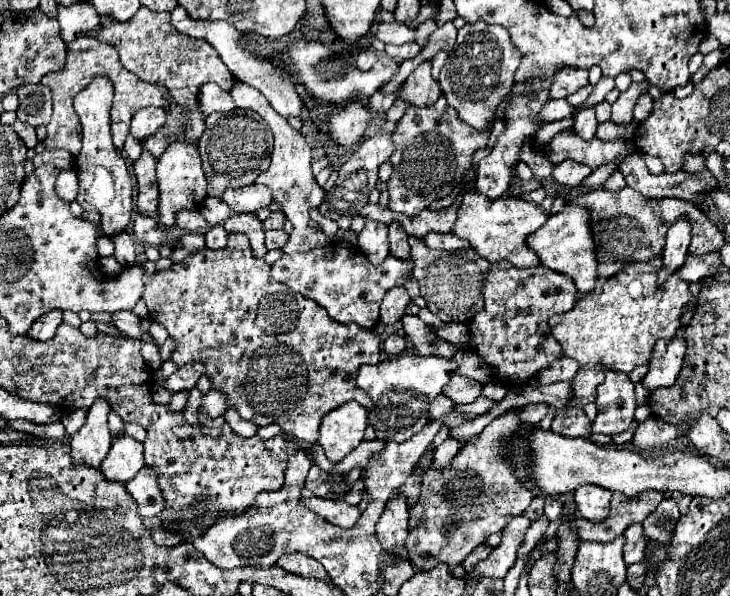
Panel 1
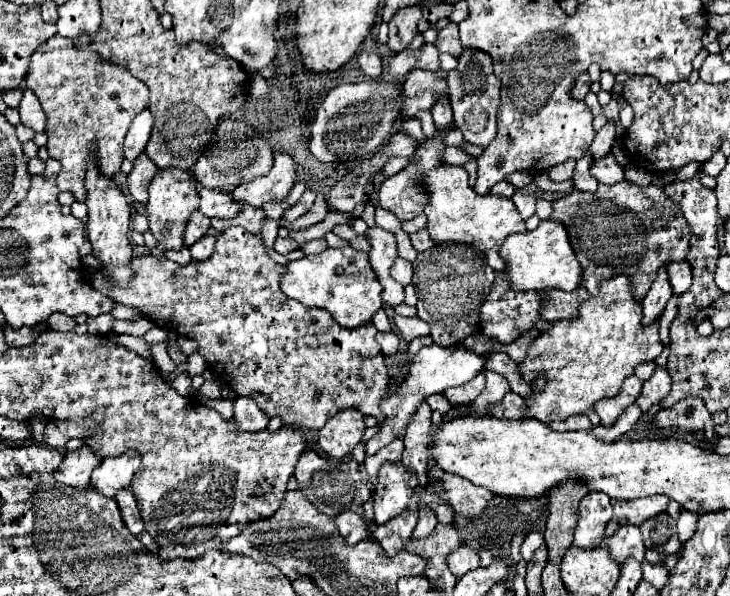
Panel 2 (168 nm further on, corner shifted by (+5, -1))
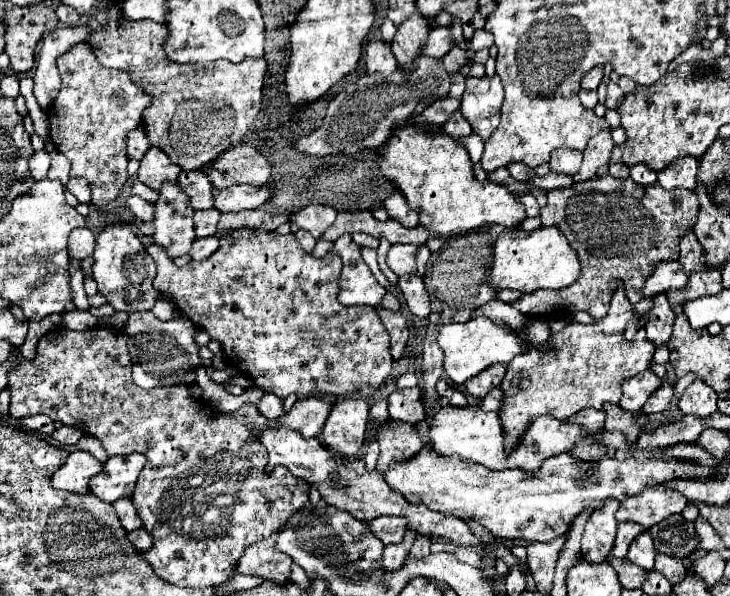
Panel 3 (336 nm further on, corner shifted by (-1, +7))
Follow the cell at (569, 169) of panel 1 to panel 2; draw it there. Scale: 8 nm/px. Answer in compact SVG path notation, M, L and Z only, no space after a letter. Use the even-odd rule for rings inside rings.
M567 160L559 166L553 166L547 170L549 178L555 180L555 182L563 182L563 180L569 180L573 176L573 168L575 168L575 160Z

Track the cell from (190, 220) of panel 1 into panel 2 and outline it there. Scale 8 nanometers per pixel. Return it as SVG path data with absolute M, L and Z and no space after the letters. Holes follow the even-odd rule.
M193 212L187 228L185 228L185 244L191 246L197 240L201 240L211 228L211 220L207 216L203 216L201 212Z

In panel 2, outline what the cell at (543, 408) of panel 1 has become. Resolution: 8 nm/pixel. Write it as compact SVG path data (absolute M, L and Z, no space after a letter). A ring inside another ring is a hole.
M507 392L501 404L489 408L489 414L493 414L495 418L525 418L525 400L515 392Z

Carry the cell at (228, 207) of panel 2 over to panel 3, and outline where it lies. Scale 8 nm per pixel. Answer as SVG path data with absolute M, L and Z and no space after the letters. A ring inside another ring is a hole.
M201 168L191 170L191 172L181 172L179 174L179 184L187 192L187 196L191 198L191 204L193 204L195 210L211 208L215 204L213 184L211 184L211 180L205 176L205 172Z

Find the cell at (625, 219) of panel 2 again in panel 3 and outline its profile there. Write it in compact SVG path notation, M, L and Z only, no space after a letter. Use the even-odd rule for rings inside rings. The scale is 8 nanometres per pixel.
M595 176L571 188L551 190L549 202L541 208L541 224L557 226L567 236L569 244L581 260L581 276L575 284L563 290L535 290L523 294L513 306L525 316L561 318L577 310L589 312L593 318L607 314L607 304L615 280L621 280L631 304L641 302L643 284L661 262L677 260L679 240L687 228L693 226L699 215L699 201L693 190L673 188L665 190L659 182L643 186L631 178Z

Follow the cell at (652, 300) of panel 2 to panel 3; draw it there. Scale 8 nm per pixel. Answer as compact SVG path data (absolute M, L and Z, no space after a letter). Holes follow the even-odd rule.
M665 292L655 294L651 300L653 300L653 308L647 312L647 324L645 324L647 340L661 346L671 338L671 328L673 328L675 314L669 306L669 300L667 300Z

